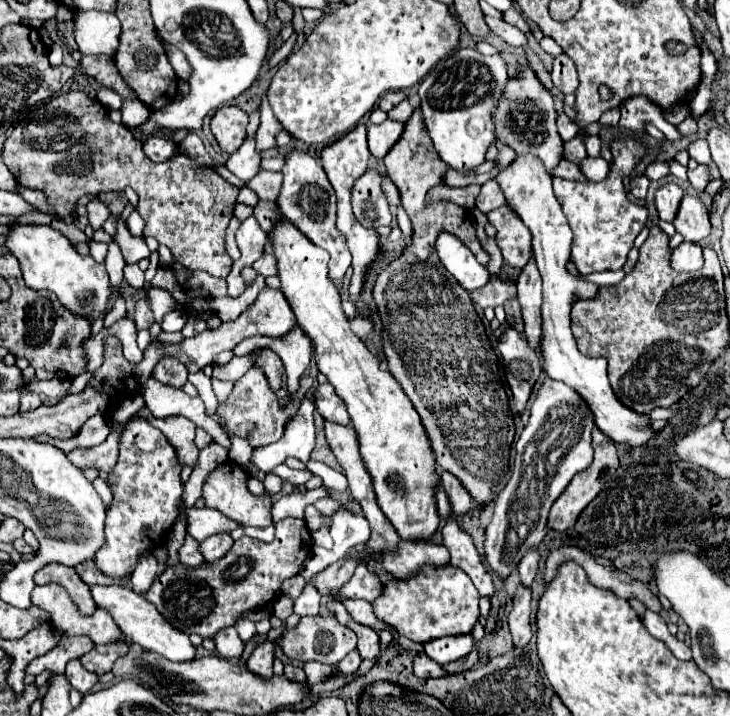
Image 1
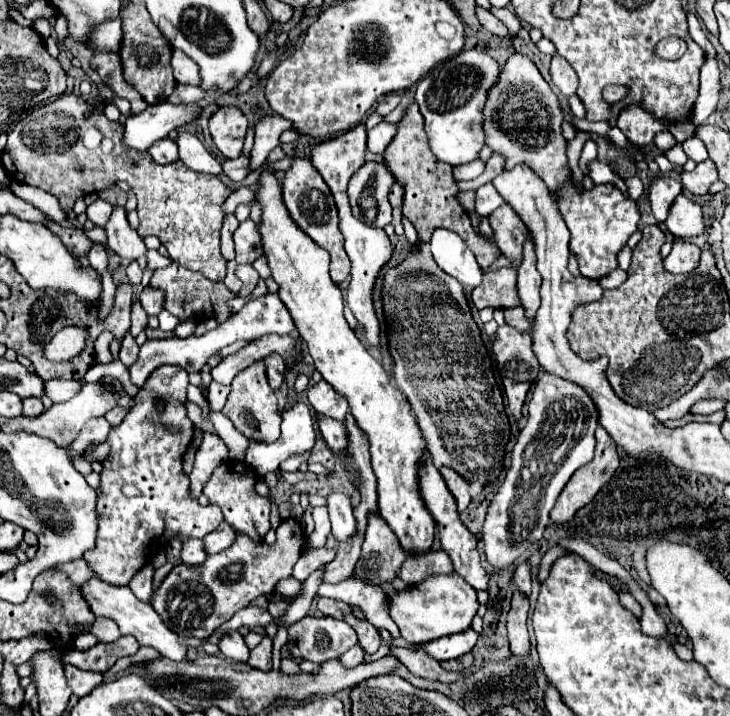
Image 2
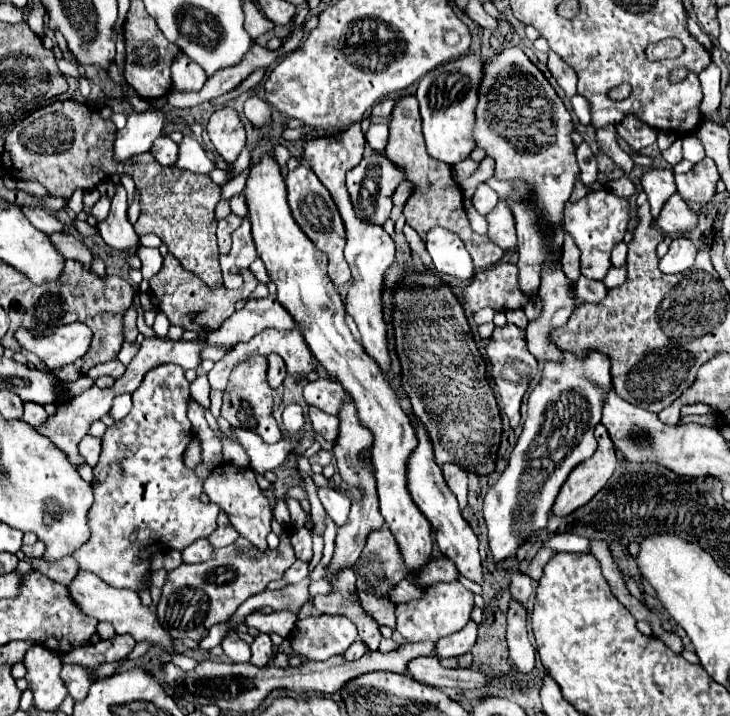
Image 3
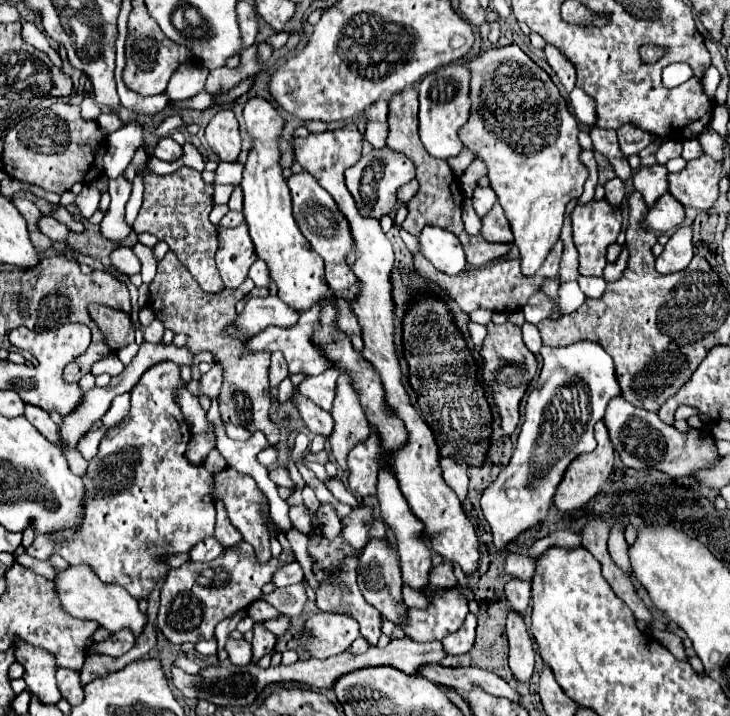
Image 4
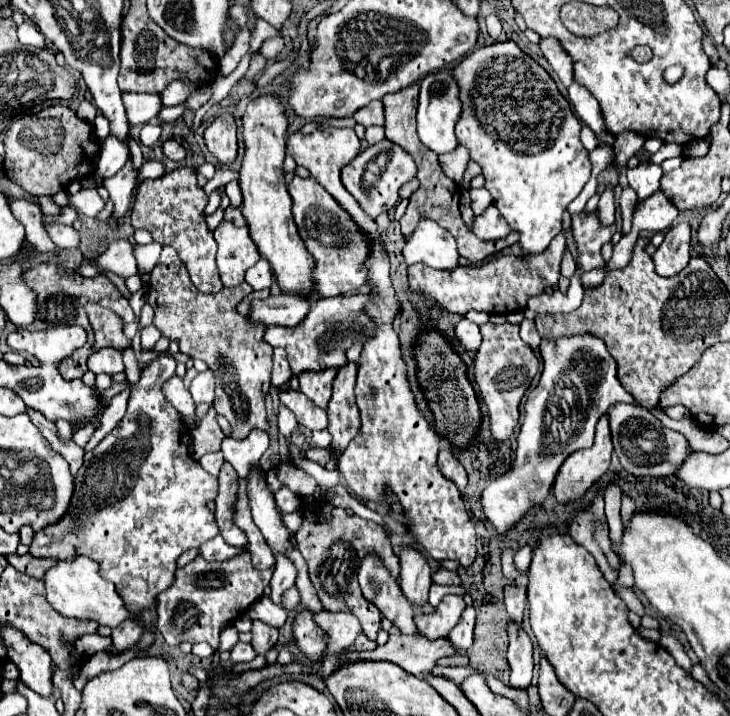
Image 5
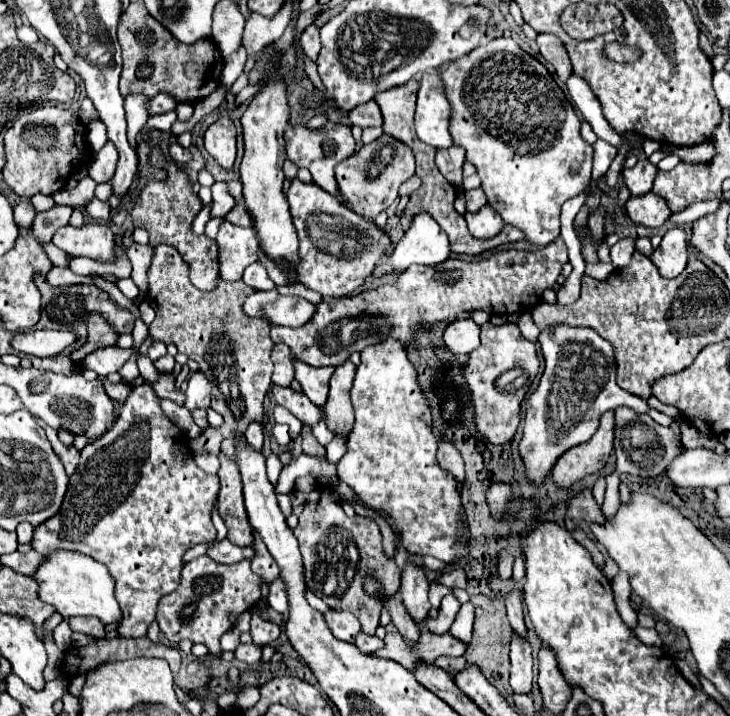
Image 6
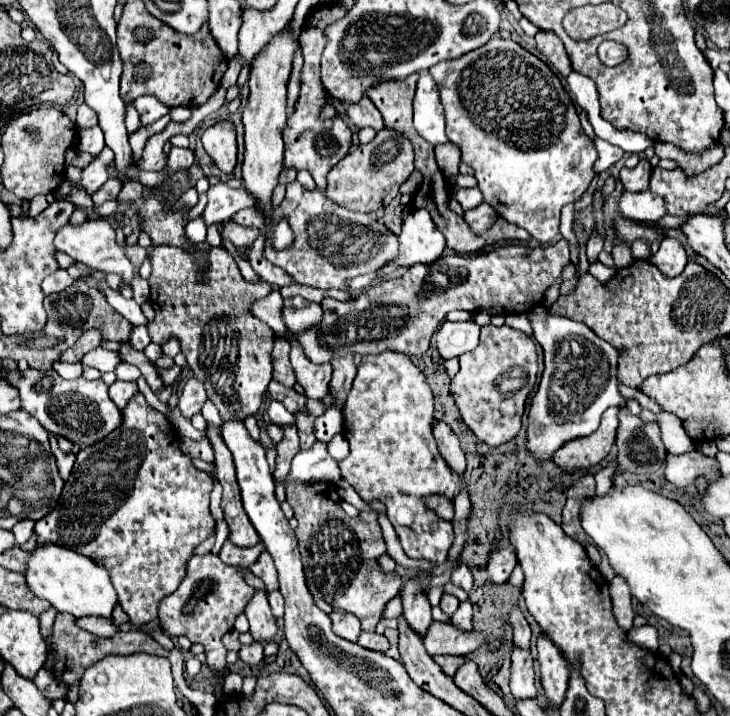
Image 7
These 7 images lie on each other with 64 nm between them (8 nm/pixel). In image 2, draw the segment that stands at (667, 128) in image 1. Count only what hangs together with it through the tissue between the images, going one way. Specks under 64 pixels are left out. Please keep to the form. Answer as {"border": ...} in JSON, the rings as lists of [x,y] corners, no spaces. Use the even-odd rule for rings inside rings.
{"border":[[[630,106],[618,116],[616,126],[624,132],[624,136],[634,144],[634,146],[646,146],[654,140],[656,132],[664,130],[666,124],[656,120],[652,114],[644,112],[638,106]]]}

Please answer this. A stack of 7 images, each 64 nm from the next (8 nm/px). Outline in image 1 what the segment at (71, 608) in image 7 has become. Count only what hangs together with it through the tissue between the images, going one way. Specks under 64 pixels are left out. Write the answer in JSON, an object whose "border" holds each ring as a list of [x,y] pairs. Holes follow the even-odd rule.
{"border":[[[94,584],[94,586],[90,586],[90,592],[92,592],[92,598],[94,598],[96,606],[106,610],[114,618],[114,622],[120,626],[124,636],[132,638],[132,642],[140,644],[146,650],[158,652],[158,654],[162,654],[164,658],[168,658],[172,662],[182,662],[182,660],[192,660],[194,658],[196,648],[192,646],[190,638],[184,632],[178,632],[176,628],[172,628],[164,620],[164,616],[154,608],[154,604],[150,604],[144,596],[134,594],[124,584],[114,584],[114,586],[98,586],[98,584]]]}

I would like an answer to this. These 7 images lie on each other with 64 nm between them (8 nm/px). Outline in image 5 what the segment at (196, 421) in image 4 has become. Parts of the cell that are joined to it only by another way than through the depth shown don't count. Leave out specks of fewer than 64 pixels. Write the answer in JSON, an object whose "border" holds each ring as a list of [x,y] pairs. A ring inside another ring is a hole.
{"border":[[[174,376],[170,380],[166,380],[162,384],[162,394],[166,396],[166,400],[182,414],[182,416],[190,416],[194,418],[194,402],[190,400],[190,392],[184,386],[182,378]]]}

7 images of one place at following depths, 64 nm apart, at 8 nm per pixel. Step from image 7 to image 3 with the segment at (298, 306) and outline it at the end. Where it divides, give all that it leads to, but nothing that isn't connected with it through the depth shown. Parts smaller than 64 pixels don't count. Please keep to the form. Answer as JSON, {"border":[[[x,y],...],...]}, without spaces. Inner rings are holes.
{"border":[[[266,296],[260,300],[248,300],[246,306],[234,312],[216,332],[206,338],[210,346],[226,346],[246,342],[264,328],[278,328],[290,330],[294,328],[296,320],[290,312],[276,300],[276,296]]]}

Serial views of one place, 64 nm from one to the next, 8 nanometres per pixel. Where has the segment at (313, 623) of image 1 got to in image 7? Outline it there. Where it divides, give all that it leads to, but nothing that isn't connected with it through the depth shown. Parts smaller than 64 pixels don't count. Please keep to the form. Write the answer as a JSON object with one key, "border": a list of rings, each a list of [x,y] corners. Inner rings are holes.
{"border":[[[334,610],[330,614],[330,618],[332,618],[332,628],[340,638],[350,640],[350,642],[358,640],[358,636],[360,636],[360,620],[354,614],[348,614],[344,610]]]}

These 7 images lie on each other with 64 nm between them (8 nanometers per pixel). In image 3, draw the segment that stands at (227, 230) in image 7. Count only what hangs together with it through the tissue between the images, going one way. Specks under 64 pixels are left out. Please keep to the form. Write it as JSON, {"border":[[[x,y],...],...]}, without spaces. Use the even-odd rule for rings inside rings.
{"border":[[[244,218],[240,228],[232,232],[232,248],[228,254],[220,254],[220,268],[224,276],[224,286],[226,288],[240,288],[242,286],[242,276],[240,272],[234,270],[246,270],[254,260],[258,258],[256,246],[250,234],[250,222]]]}

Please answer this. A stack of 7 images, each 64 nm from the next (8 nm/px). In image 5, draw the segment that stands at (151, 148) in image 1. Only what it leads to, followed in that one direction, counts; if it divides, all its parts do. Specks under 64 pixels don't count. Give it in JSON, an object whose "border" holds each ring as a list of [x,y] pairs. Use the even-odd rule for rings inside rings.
{"border":[[[168,140],[164,142],[164,154],[170,158],[170,160],[176,160],[176,162],[182,162],[186,158],[186,150],[180,142],[176,140]]]}

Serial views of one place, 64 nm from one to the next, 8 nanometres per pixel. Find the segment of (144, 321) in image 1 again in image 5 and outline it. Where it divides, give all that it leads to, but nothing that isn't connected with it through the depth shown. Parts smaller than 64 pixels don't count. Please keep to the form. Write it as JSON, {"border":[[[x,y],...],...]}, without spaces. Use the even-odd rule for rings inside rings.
{"border":[[[96,304],[86,306],[86,312],[90,318],[90,326],[94,330],[94,346],[92,346],[94,350],[100,350],[106,346],[112,346],[112,348],[130,346],[130,340],[126,340],[126,336],[122,334],[124,324],[116,314],[112,314],[110,310],[96,306]]]}

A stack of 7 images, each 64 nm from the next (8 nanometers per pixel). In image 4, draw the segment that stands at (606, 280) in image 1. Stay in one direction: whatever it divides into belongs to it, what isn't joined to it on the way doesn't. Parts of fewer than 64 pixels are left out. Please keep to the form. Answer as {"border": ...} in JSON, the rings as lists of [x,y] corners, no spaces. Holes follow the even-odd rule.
{"border":[[[622,244],[622,252],[618,256],[618,260],[614,264],[608,264],[604,268],[604,278],[610,282],[610,280],[618,280],[622,276],[622,270],[626,268],[628,264],[628,250],[626,250],[626,244]]]}

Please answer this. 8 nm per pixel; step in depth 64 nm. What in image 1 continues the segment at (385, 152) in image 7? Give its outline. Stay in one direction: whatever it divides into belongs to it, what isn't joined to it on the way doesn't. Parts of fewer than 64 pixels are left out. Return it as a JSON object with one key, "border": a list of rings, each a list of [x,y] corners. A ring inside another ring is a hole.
{"border":[[[366,170],[352,186],[352,208],[354,216],[360,220],[362,226],[380,228],[390,226],[390,208],[386,196],[382,192],[382,182],[386,180],[384,174],[376,170]]]}

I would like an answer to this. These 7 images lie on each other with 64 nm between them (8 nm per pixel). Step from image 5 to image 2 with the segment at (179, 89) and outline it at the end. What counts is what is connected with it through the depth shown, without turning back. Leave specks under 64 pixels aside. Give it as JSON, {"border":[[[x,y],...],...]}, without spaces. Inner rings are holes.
{"border":[[[174,50],[174,54],[172,54],[172,70],[174,70],[174,78],[176,78],[178,84],[198,86],[202,82],[200,68],[182,50]]]}

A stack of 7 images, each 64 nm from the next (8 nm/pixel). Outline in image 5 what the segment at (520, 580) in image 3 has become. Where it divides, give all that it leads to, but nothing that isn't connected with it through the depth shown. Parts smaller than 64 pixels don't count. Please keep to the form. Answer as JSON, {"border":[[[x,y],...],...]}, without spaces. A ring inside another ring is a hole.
{"border":[[[506,586],[504,600],[506,600],[506,610],[508,610],[510,620],[520,626],[524,606],[526,606],[526,586]]]}

